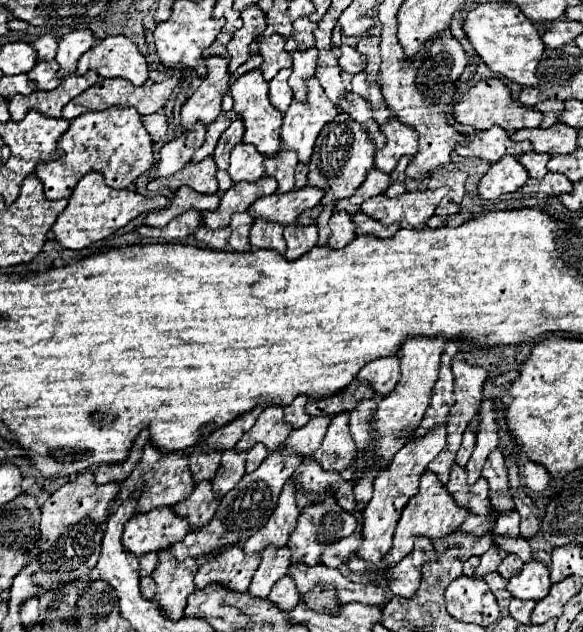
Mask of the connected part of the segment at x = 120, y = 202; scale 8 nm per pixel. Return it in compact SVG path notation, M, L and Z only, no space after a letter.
M90 172L76 184L76 188L68 200L68 206L54 222L54 226L52 226L54 240L60 242L68 250L82 250L98 240L108 238L112 232L126 226L138 214L150 212L150 210L160 210L166 204L168 204L168 200L160 194L142 196L142 194L130 192L130 190L112 190L104 184L104 176L100 176L100 172Z

